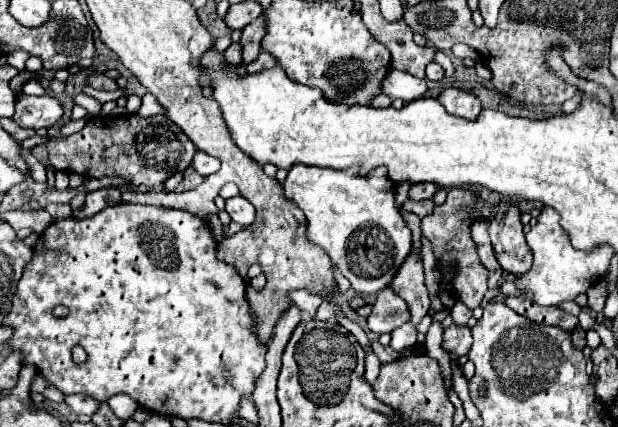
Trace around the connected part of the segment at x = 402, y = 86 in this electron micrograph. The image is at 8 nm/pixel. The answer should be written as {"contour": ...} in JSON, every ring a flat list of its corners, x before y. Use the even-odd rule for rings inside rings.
{"contour":[[388,69,388,75,386,79,382,79,380,87,382,93,388,95,390,99,400,97,402,101,420,99,428,89,424,79,416,79,414,75,406,75,406,71,396,71,396,69]]}

